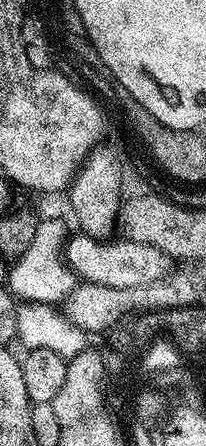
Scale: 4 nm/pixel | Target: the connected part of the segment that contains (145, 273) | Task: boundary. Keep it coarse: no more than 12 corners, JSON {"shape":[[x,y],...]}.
{"shape":[[76,232],[66,262],[85,282],[134,288],[160,277],[165,254]]}

